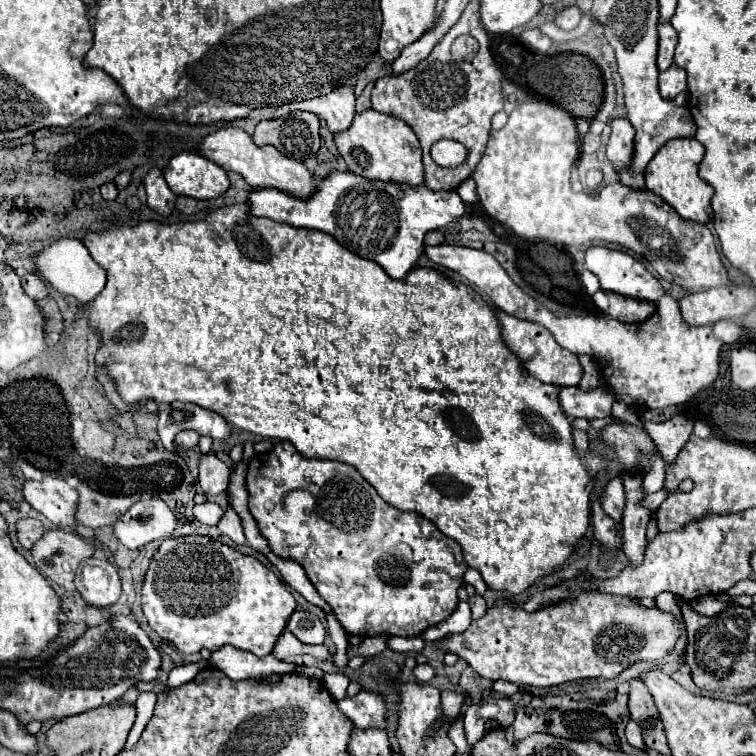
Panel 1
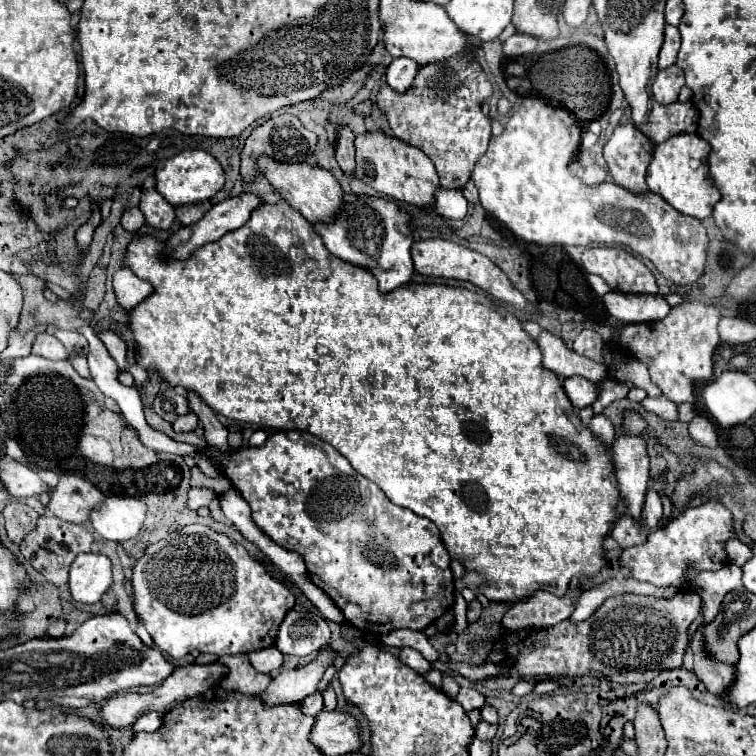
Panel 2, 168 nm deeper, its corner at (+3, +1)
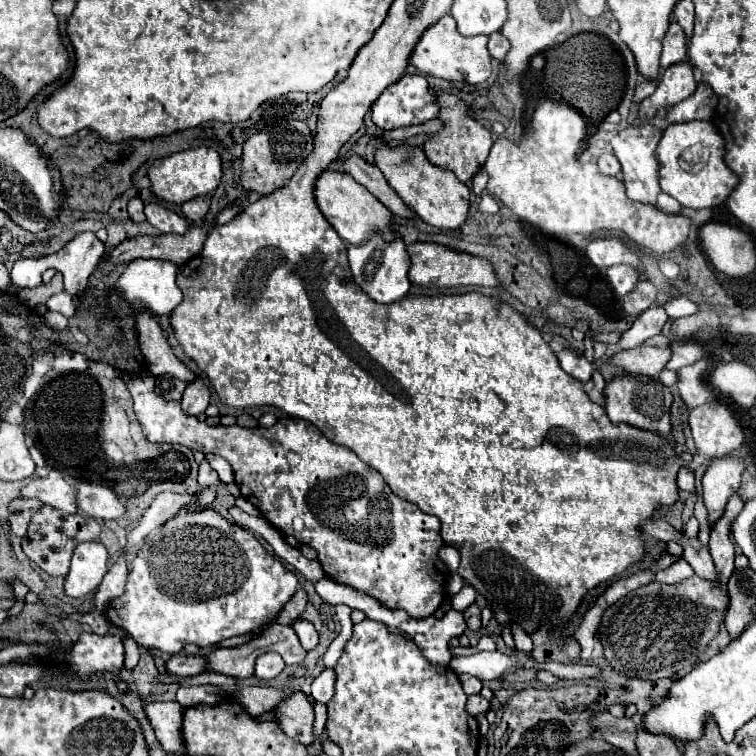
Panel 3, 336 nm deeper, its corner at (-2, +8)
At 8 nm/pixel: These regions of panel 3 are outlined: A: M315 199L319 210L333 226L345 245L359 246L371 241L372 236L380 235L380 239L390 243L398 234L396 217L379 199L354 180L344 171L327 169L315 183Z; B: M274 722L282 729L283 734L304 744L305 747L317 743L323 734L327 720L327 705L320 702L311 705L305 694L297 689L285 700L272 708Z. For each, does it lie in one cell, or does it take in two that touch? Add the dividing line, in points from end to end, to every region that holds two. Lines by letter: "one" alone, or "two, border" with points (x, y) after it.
A: one
B: two, border (314, 706), (312, 708), (313, 724), (311, 734), (315, 742)

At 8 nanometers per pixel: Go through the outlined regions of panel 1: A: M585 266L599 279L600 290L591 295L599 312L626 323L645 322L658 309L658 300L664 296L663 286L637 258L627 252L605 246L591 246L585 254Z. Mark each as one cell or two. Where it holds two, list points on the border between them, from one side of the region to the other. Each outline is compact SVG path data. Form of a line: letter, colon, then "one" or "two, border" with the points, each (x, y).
A: two, border (600, 289), (629, 297), (657, 303)

